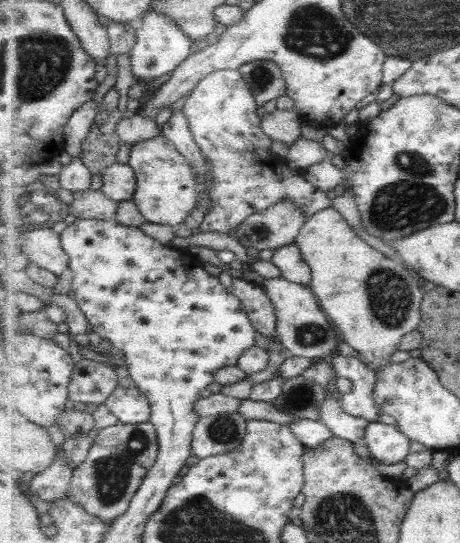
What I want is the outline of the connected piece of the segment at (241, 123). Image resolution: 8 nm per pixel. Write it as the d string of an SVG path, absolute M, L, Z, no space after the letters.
M238 69L217 70L206 75L185 99L182 112L188 117L203 157L212 166L212 207L200 232L229 234L253 214L263 212L281 200L291 200L303 209L307 219L321 209L332 207L327 193L309 184L302 171L292 169L286 161L277 161L276 155L271 153L274 139L264 132L263 117L257 114L257 106L252 89Z

